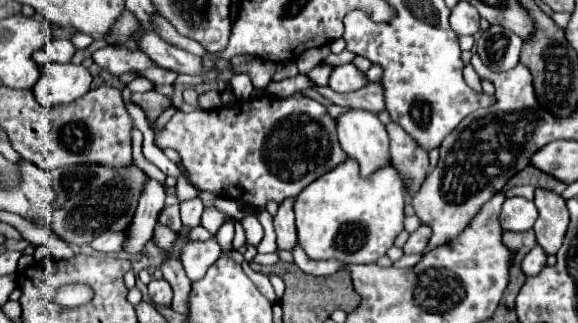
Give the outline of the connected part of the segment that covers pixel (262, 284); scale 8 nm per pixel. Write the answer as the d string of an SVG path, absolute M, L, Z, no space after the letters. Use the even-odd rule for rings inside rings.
M246 261L242 263L242 268L244 272L254 281L254 285L272 301L272 303L276 303L276 295L274 295L274 289L272 287L272 283L270 283L270 279L266 277L266 275L262 275L262 273L256 273L256 271L252 271L250 264Z

